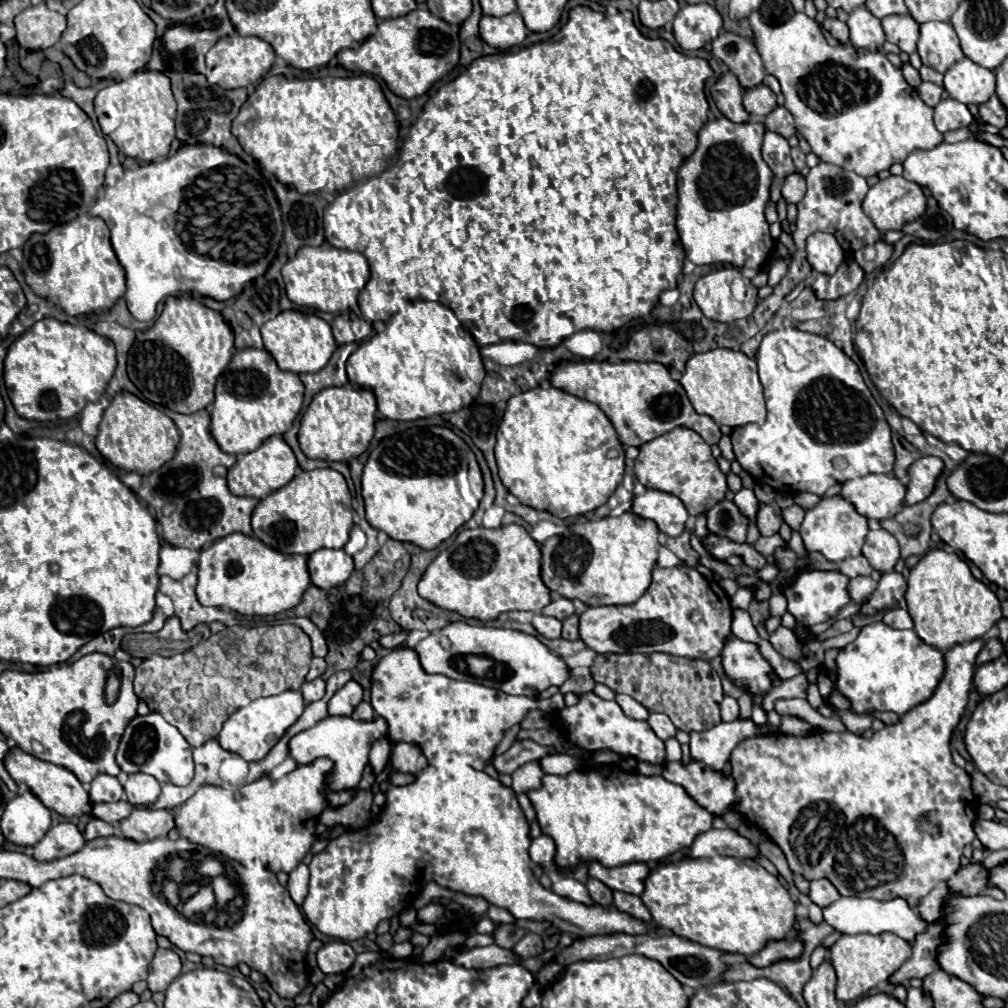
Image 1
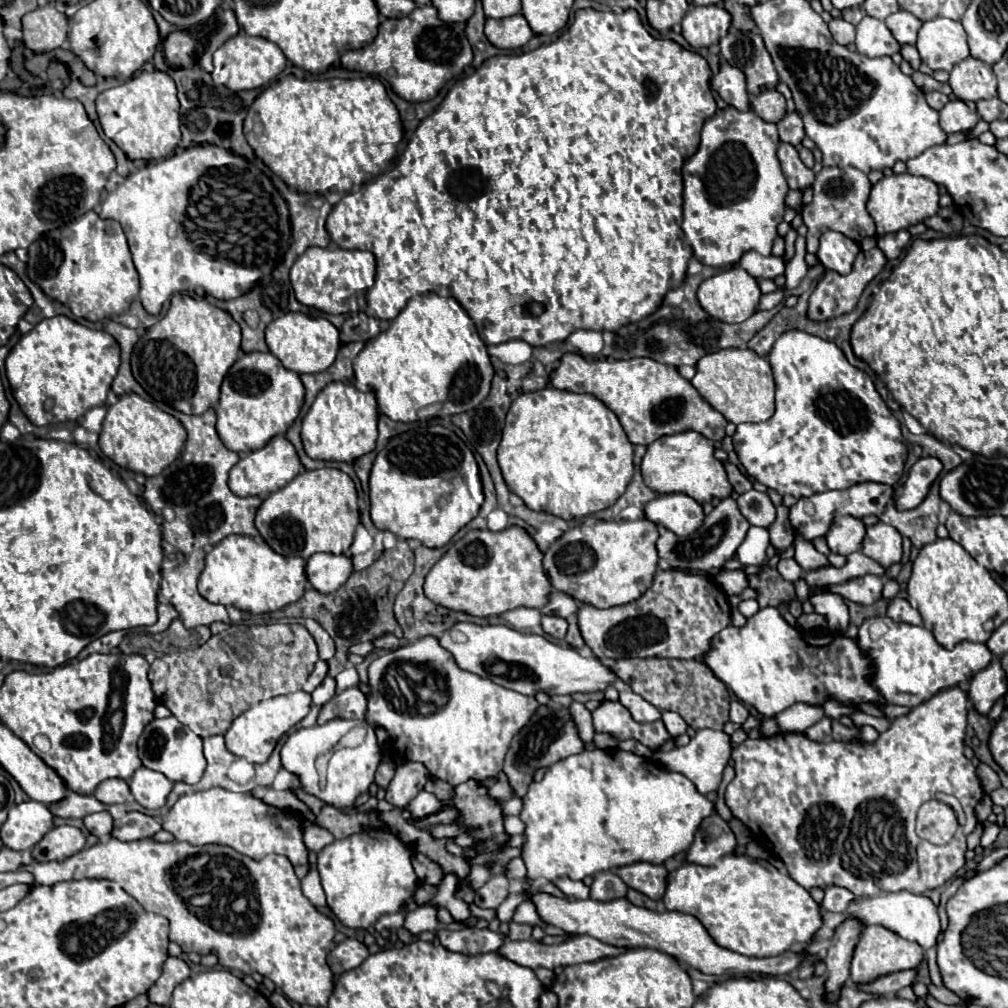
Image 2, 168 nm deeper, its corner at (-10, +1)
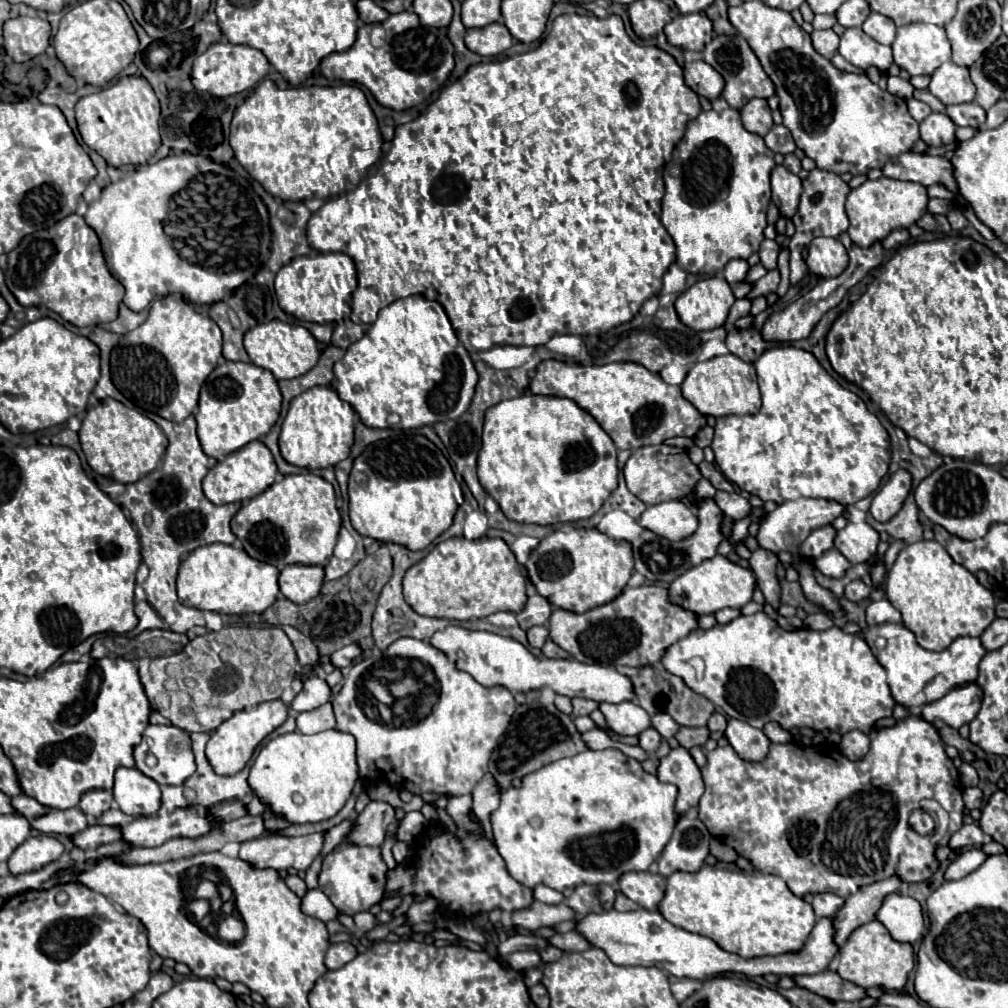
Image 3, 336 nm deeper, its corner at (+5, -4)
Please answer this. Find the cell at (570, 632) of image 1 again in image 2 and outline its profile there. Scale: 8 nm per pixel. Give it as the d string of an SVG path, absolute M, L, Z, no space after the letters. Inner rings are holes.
M569 619L569 629L567 629L567 635L565 635L565 641L575 647L575 649L581 649L585 643L583 643L583 637L579 635L579 627L575 623L575 619Z

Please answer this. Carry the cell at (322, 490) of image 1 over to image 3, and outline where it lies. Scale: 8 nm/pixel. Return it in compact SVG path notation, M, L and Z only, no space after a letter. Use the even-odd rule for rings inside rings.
M308 472L290 474L274 482L266 492L244 504L232 518L232 532L244 544L244 550L282 570L282 564L318 564L324 566L336 546L340 514L336 508L334 486Z

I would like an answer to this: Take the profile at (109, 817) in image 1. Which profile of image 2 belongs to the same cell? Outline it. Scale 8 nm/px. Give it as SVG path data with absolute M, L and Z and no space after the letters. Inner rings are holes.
M73 791L65 793L65 797L61 801L55 801L51 805L47 805L51 809L51 813L55 817L71 817L71 819L83 819L89 813L97 813L97 811L105 811L109 809L107 805L99 803L93 795L75 795Z

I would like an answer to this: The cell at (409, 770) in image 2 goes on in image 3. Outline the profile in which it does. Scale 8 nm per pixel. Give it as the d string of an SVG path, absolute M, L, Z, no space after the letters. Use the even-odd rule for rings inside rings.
M368 802L368 806L358 814L348 840L362 846L382 846L386 840L386 828L394 820L394 808L388 802Z

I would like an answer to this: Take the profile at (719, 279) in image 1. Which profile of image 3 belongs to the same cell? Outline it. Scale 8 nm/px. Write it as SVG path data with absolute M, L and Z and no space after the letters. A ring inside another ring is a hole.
M712 276L682 292L676 300L676 312L692 330L714 330L724 326L734 302L736 298L726 278Z

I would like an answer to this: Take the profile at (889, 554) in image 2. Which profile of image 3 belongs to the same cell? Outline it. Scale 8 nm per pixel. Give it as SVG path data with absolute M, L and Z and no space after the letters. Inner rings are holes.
M850 522L844 530L838 530L834 540L834 546L844 554L844 558L848 558L850 564L868 562L876 554L878 544L880 544L878 532L866 522L858 524Z

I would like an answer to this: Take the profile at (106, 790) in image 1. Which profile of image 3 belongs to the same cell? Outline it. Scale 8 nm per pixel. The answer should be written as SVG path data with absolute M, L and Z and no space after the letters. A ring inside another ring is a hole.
M92 790L92 792L86 792L80 800L80 810L86 814L86 816L94 816L98 818L102 812L106 812L108 808L112 808L112 802L114 802L114 796L112 792L108 790Z

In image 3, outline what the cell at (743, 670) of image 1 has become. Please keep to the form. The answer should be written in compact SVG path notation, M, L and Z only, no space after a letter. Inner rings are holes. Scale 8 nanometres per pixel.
M756 612L756 614L752 614L752 616L738 616L736 620L732 620L732 622L728 622L728 624L716 624L716 626L710 628L710 630L698 628L696 632L690 632L690 634L688 634L686 638L682 638L680 642L672 644L672 646L666 650L666 654L664 654L664 658L662 658L662 664L664 664L664 668L666 668L670 674L676 674L676 676L684 678L684 682L686 682L694 692L706 696L714 706L722 708L722 712L724 712L726 716L736 718L736 720L744 720L744 722L748 722L748 724L754 726L754 728L762 728L766 722L776 720L776 722L778 722L782 728L786 728L786 730L792 730L792 728L806 728L806 726L808 726L808 728L814 728L814 730L832 730L832 732L838 732L838 734L844 734L844 732L850 732L850 730L862 730L862 732L870 734L870 728L874 726L874 722L880 720L880 718L890 716L890 714L892 714L892 708L894 708L894 704L896 704L896 702L892 700L892 696L890 696L890 690L888 690L888 684L886 684L886 672L884 672L884 668L876 662L876 658L872 656L868 644L866 644L858 634L844 634L838 626L828 628L828 630L822 630L822 632L806 630L806 628L786 632L786 630L782 630L774 620L770 620L770 618L766 616L766 612ZM696 656L702 658L704 664L706 664L702 678L696 678L694 668L688 666L688 660L690 660L690 658L696 658Z

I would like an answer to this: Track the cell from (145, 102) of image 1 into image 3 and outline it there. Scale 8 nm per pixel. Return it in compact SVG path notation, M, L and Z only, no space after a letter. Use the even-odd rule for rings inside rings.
M124 76L110 88L80 98L76 120L84 144L116 168L124 164L146 164L160 146L160 104L152 86L142 76Z

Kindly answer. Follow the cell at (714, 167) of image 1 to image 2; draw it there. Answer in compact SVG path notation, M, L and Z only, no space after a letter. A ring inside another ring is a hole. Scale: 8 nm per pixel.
M727 107L709 117L701 131L701 143L693 157L683 165L683 231L693 247L693 255L711 267L735 265L743 253L757 251L771 255L773 241L777 237L777 225L783 221L785 195L789 191L785 175L777 159L779 135L775 123L767 123L755 115L753 109L739 111Z

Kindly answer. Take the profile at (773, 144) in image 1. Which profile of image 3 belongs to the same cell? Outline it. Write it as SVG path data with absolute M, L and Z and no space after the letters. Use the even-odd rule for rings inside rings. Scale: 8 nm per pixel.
M774 166L772 170L772 202L778 206L780 214L792 218L802 194L802 180L788 172L784 166Z

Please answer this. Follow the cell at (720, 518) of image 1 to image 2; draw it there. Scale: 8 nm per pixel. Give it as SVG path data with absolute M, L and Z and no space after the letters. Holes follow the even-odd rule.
M733 497L721 499L717 507L705 517L705 523L689 537L679 537L671 533L669 529L661 529L661 535L657 539L657 551L659 559L665 559L671 569L681 569L681 571L705 571L709 573L715 567L723 567L725 561L729 561L741 541L745 539L749 529L749 521L741 515L737 503Z

